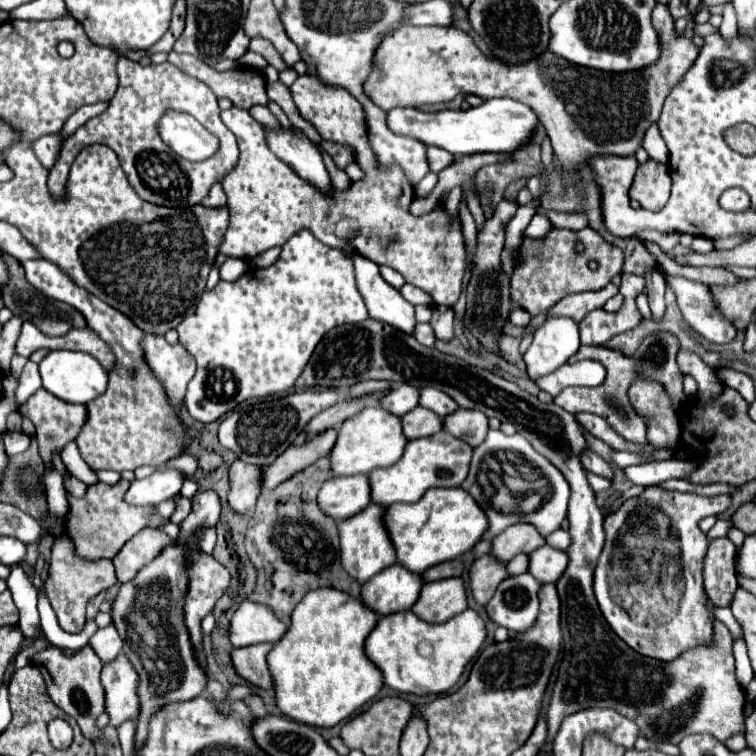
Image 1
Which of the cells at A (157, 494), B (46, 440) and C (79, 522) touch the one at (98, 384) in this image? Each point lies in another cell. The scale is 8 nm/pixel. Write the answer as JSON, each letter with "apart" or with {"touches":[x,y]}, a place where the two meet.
{"A":"apart","B":{"touches":[60,398]},"C":"apart"}

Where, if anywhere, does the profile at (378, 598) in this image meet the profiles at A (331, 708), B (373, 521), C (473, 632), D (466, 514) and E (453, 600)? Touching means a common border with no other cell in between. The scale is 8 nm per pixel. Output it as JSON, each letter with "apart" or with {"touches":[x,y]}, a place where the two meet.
{"A":{"touches":[368,608]},"B":{"touches":[378,572]},"C":{"touches":[394,612]},"D":{"touches":[407,568]},"E":{"touches":[417,597]}}

